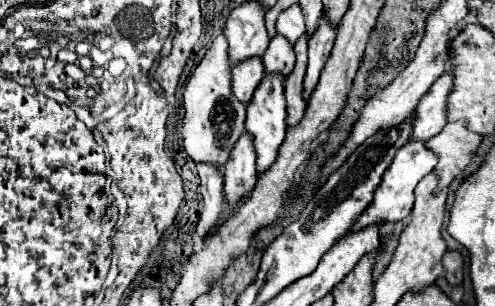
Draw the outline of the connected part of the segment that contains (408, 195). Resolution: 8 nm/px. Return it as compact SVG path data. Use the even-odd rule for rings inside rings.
M424 142L422 144L406 144L402 146L392 164L388 166L388 170L384 172L382 176L382 182L378 184L378 188L374 190L374 198L370 202L370 206L356 218L356 222L352 224L350 232L358 232L358 230L364 230L372 224L382 224L382 222L398 222L398 220L404 220L408 214L410 214L410 208L414 204L414 188L416 184L434 170L434 164L436 164L436 156L432 152L426 152L426 146Z

